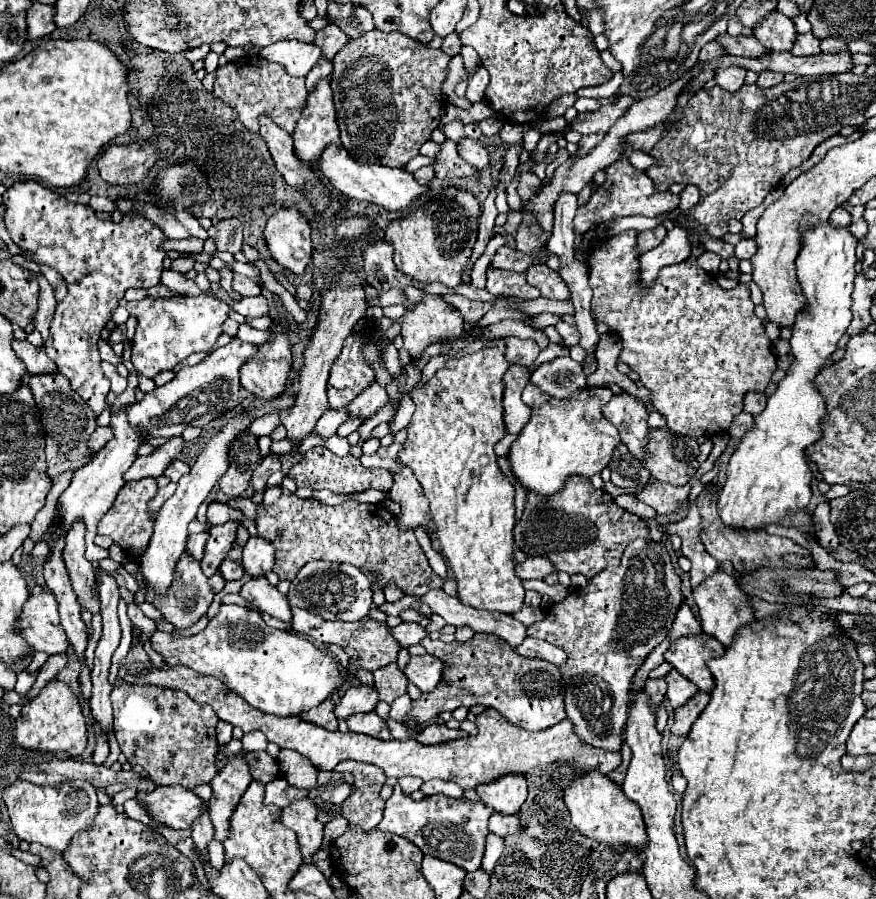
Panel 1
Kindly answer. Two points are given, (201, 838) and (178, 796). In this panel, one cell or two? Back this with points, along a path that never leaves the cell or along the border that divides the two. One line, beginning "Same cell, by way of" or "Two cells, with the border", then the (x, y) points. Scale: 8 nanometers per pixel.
Two cells, with the border (191, 830), (192, 827), (194, 827), (194, 825), (196, 825), (196, 823), (200, 821), (201, 816), (203, 816), (204, 814), (204, 803)

